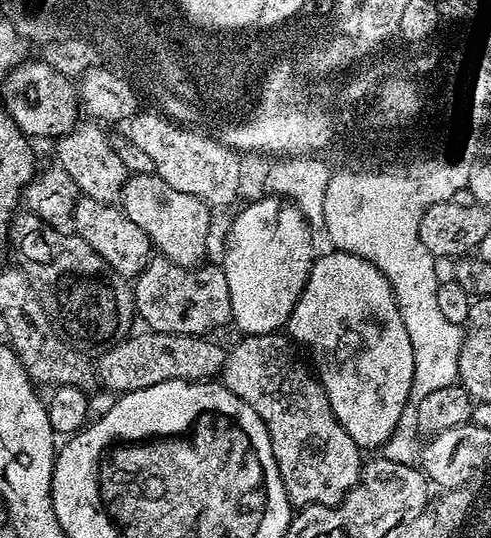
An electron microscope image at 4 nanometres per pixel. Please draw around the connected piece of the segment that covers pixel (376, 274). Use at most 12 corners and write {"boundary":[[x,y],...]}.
{"boundary":[[375,263],[310,268],[287,330],[359,447],[399,429],[411,336]]}

